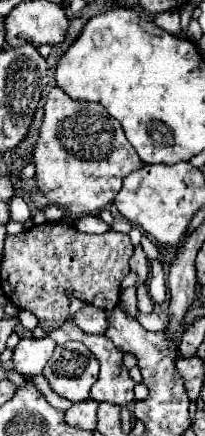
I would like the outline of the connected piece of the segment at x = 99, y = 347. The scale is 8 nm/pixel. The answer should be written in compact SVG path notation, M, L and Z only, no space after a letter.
M62 324L60 328L56 328L52 330L52 332L46 332L46 330L42 330L41 327L37 326L32 332L34 338L44 338L50 337L52 340L56 340L56 344L62 344L62 342L66 342L66 340L80 340L80 342L84 342L86 346L88 346L88 350L98 358L98 362L100 362L100 374L98 374L98 380L96 380L96 384L92 386L92 390L90 390L90 398L92 400L102 400L102 402L110 402L110 404L116 404L116 406L126 406L126 404L130 404L132 400L134 400L134 392L132 392L132 388L134 388L134 380L128 376L128 368L122 364L122 350L118 350L112 341L104 335L92 335L86 334L86 332L82 332L82 330L78 330L74 324Z

